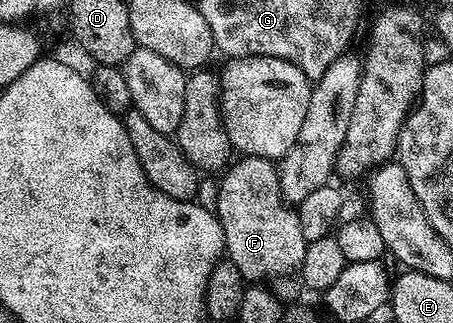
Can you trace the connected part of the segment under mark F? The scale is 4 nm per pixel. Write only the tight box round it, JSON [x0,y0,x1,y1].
[213,155,308,302]

